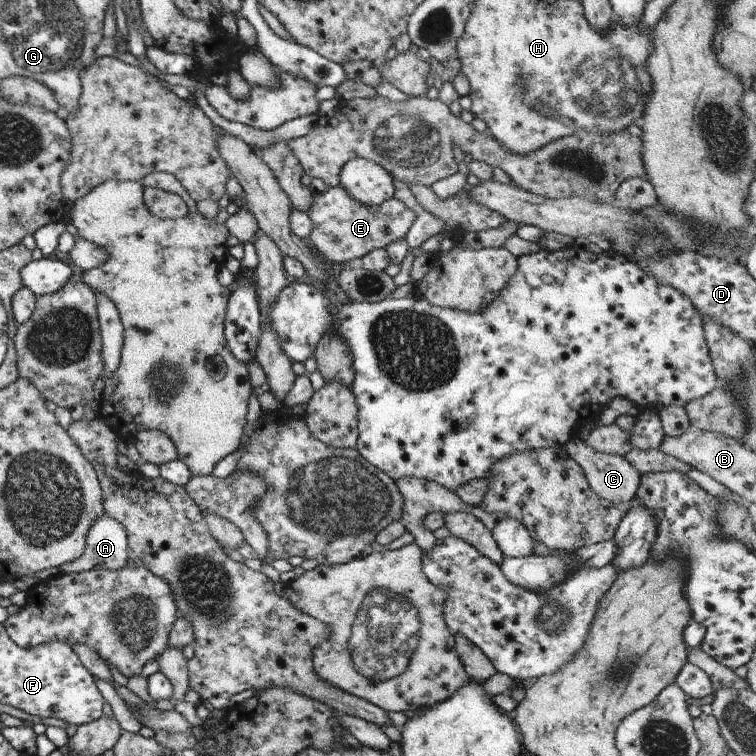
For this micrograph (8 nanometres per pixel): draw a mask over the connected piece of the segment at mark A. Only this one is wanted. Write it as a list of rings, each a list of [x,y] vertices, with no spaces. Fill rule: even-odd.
[[[99,516],[85,534],[83,554],[74,561],[61,564],[61,573],[78,573],[91,569],[121,570],[130,555],[126,532],[114,518]]]

